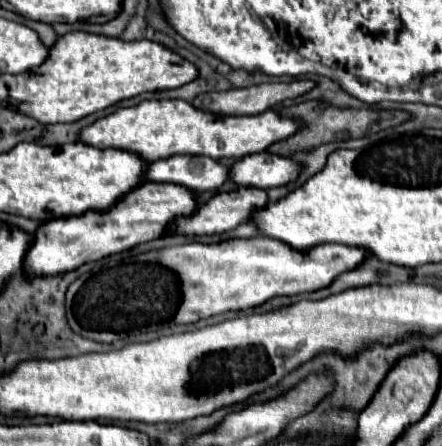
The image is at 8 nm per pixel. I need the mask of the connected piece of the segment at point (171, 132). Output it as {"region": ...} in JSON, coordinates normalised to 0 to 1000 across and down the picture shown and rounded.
{"region":[[[346,222],[305,240],[269,244],[242,262],[229,262],[179,298],[179,316],[219,334],[274,334],[319,352],[333,365],[378,357],[391,348],[464,348],[477,357],[595,343],[609,325],[658,307],[672,294],[672,276],[636,262],[618,244],[572,262],[491,262],[441,244],[410,222]]]}

